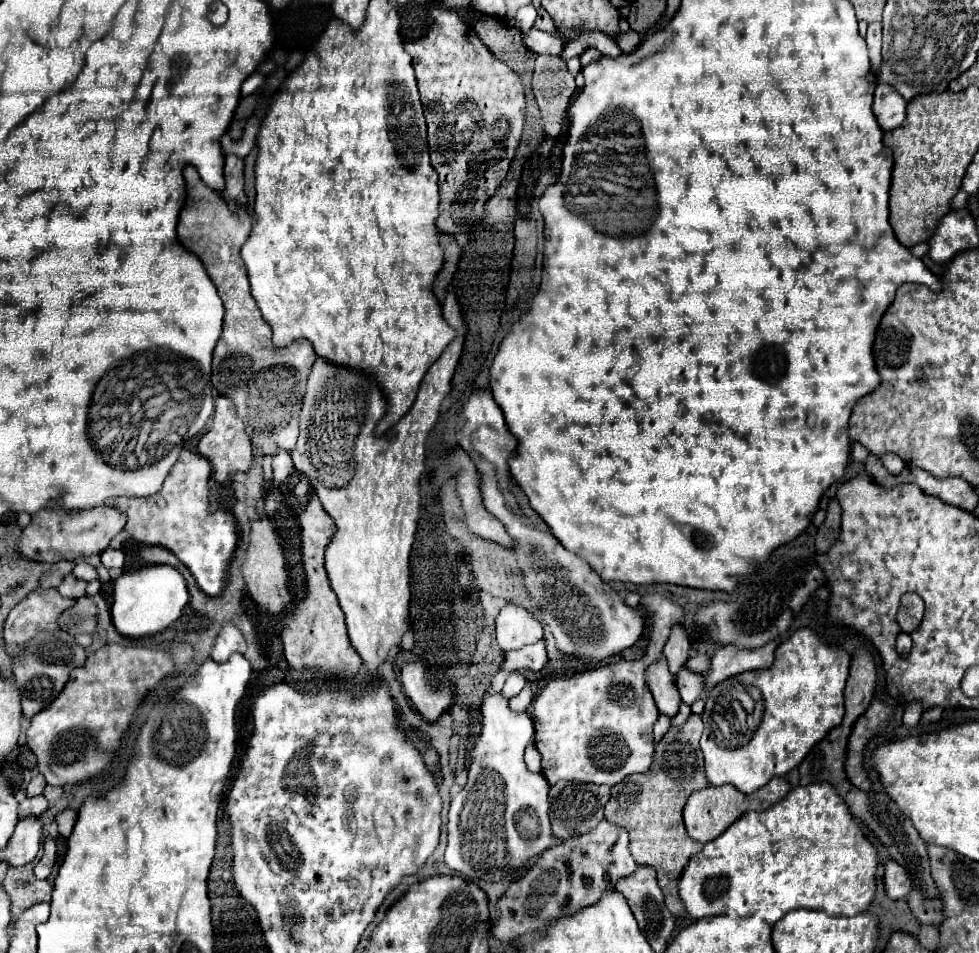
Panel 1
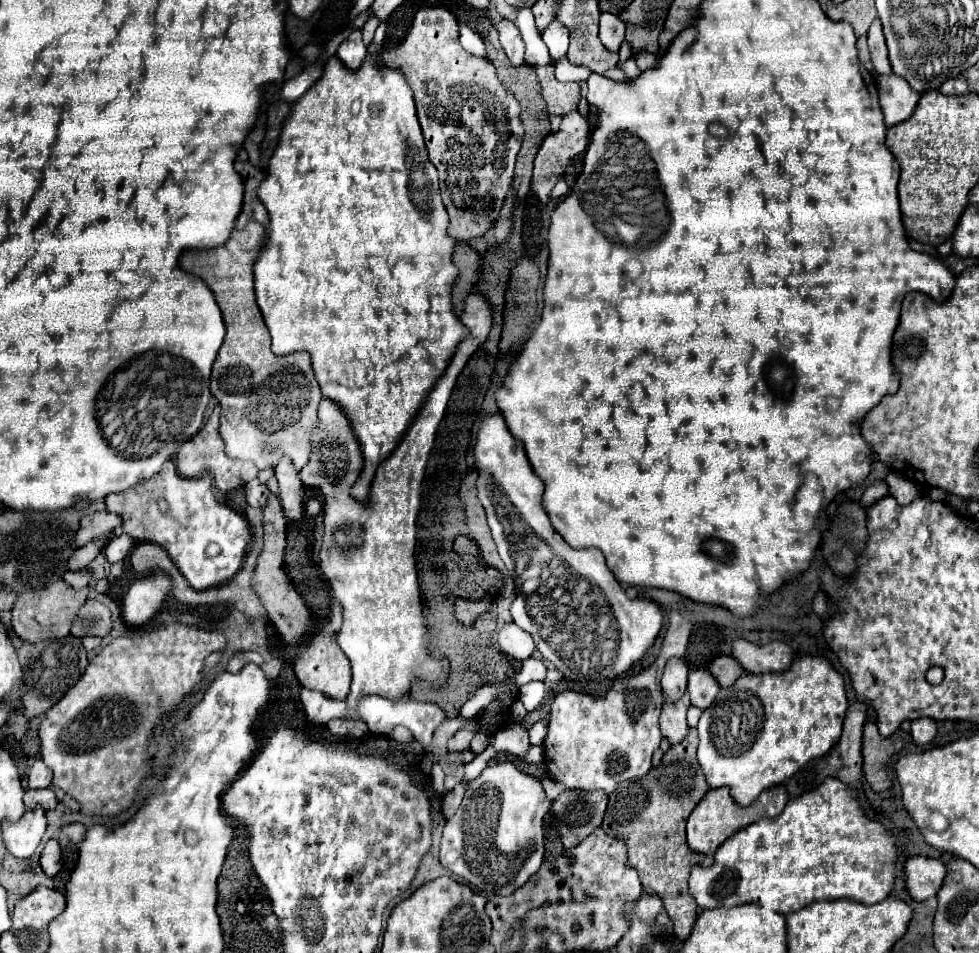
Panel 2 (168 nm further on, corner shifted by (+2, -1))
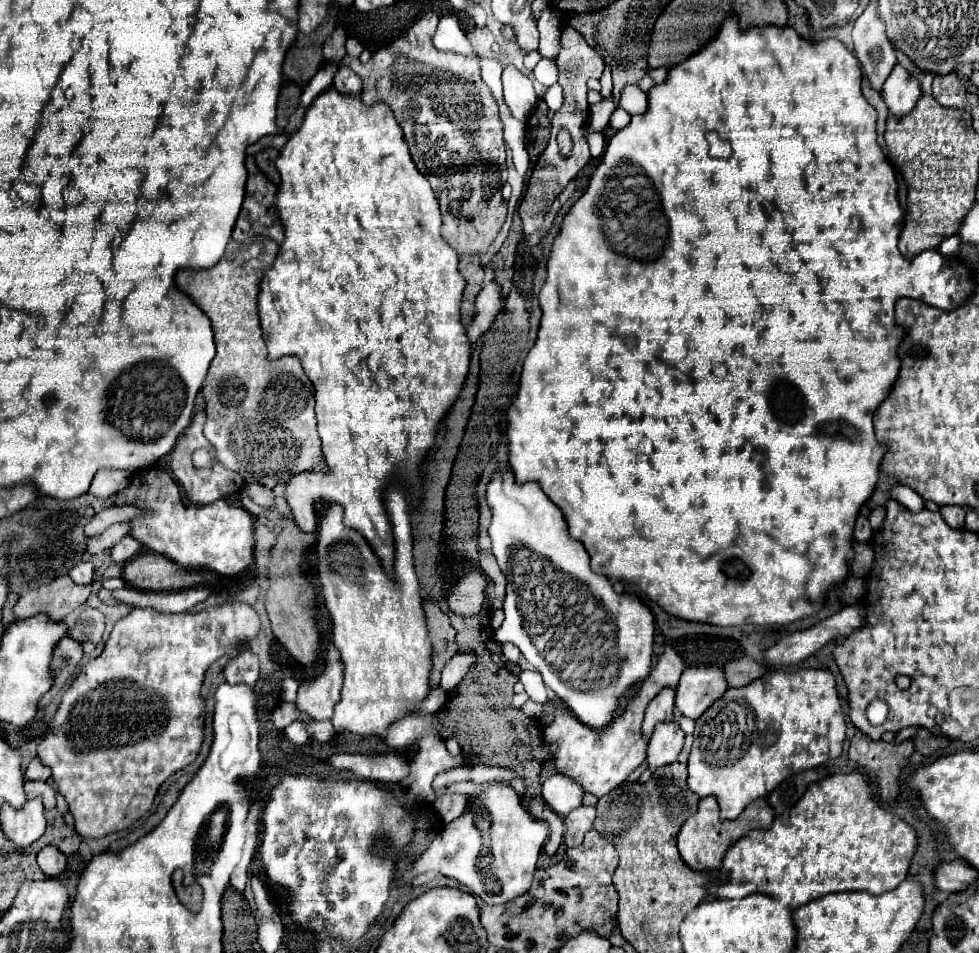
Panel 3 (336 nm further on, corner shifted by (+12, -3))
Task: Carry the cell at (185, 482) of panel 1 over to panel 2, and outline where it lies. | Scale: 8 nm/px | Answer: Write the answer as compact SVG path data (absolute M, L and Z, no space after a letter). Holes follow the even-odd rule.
M172 460L162 466L162 472L154 480L128 488L120 494L110 494L104 502L108 512L120 514L124 520L122 528L118 528L114 536L128 534L142 542L160 544L178 564L188 584L196 590L208 590L228 582L240 570L246 546L252 538L246 518L230 506L216 502L212 494L212 478L208 474L182 478ZM158 498L168 500L168 514L158 510Z

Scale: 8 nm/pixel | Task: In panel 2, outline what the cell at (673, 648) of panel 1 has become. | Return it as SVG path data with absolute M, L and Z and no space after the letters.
M670 658L662 676L662 690L664 698L674 702L686 692L686 682L688 682L688 666L684 660Z

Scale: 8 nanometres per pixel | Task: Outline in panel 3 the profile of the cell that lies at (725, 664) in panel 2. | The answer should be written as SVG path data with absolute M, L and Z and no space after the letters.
M740 658L740 660L734 660L734 662L728 662L724 666L724 674L726 674L726 680L730 686L746 686L750 684L752 680L760 678L764 672L768 670L768 666L752 660L752 658Z

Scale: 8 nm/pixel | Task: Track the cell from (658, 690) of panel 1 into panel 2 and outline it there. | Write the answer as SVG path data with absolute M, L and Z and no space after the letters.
M680 698L678 702L664 702L662 704L662 714L660 714L660 730L662 736L670 740L670 744L676 744L682 740L688 732L686 724L686 710L690 708L688 698Z

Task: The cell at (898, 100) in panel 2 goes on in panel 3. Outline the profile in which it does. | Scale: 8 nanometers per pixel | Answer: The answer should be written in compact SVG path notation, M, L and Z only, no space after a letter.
M896 64L882 90L882 98L888 104L890 114L894 116L908 114L916 106L920 96L922 96L920 82L900 64Z

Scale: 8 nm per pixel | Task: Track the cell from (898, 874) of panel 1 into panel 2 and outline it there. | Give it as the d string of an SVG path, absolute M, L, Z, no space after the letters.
M914 856L904 860L904 876L906 876L906 890L912 900L922 902L930 896L936 896L938 888L944 880L944 864L934 858Z

